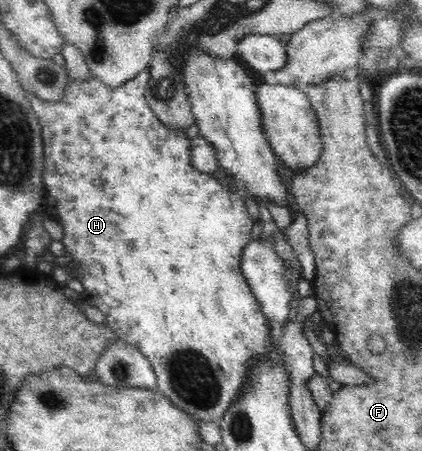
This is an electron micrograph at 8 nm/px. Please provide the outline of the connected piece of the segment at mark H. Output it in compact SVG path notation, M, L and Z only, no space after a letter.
M149 68L131 80L118 87L108 87L103 81L89 76L87 80L73 79L69 76L64 95L56 101L41 100L33 93L27 92L35 115L43 128L45 142L45 164L43 164L44 211L51 215L63 227L64 251L71 256L70 264L57 266L51 276L57 284L67 286L71 280L79 280L84 286L83 295L90 304L97 306L106 316L105 323L113 329L113 333L123 342L135 345L146 359L153 365L157 375L155 390L165 395L173 404L187 413L205 420L205 422L221 422L223 413L238 397L239 389L247 384L250 362L257 355L266 355L275 347L270 338L267 319L262 308L255 300L246 278L240 267L240 256L243 248L251 242L253 220L247 211L245 197L241 192L227 184L225 177L217 174L200 172L191 162L192 140L187 136L187 130L170 130L157 116L148 104L145 96L149 82Z

